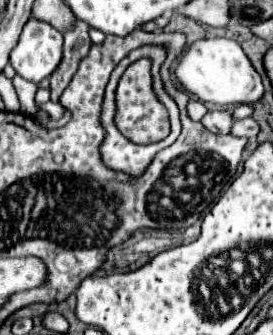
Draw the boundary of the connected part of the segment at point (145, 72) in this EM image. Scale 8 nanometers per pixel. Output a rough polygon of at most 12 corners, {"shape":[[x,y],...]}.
{"shape":[[134,61],[116,91],[116,125],[134,143],[170,133],[152,61]]}

